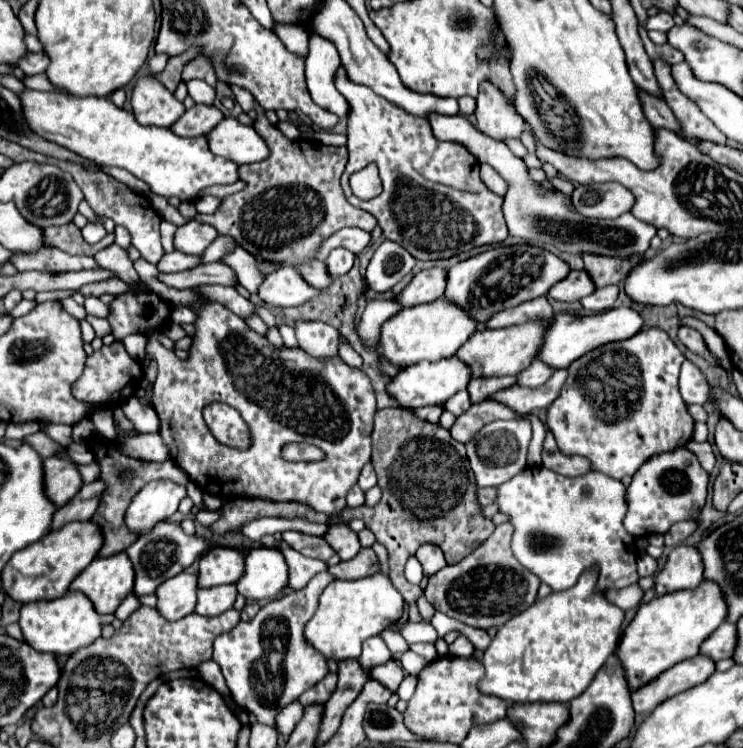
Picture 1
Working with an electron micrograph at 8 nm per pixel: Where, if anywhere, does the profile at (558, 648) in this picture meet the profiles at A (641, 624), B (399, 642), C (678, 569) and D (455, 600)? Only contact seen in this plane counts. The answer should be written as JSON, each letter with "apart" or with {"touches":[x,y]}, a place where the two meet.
{"A":{"touches":[619,640]},"B":"apart","C":"apart","D":{"touches":[519,613]}}

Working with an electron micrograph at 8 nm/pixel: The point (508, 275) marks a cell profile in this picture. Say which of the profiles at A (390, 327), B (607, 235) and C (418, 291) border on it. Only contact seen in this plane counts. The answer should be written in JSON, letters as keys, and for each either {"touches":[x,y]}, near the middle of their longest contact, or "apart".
{"A":{"touches":[463,308]},"B":{"touches":[537,245]},"C":{"touches":[445,283]}}

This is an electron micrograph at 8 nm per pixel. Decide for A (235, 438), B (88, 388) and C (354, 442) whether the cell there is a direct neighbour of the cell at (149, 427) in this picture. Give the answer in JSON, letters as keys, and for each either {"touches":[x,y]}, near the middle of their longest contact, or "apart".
{"A":"apart","B":{"touches":[127,399]},"C":{"touches":[157,416]}}

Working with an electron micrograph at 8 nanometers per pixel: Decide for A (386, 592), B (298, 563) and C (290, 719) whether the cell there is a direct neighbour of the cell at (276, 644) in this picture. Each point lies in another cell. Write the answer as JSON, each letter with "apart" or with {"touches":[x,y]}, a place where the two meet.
{"A":{"touches":[309,619]},"B":{"touches":[307,581]},"C":{"touches":[288,704]}}

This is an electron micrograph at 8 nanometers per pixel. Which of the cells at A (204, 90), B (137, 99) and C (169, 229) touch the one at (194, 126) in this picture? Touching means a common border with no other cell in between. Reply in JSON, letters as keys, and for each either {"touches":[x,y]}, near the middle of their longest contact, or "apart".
{"A":{"touches":[203,104]},"B":{"touches":[177,119]},"C":"apart"}

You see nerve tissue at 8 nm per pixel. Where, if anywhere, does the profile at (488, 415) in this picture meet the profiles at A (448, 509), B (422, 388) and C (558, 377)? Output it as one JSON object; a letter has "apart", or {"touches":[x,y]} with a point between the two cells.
{"A":{"touches":[455,439]},"B":"apart","C":{"touches":[507,406]}}

